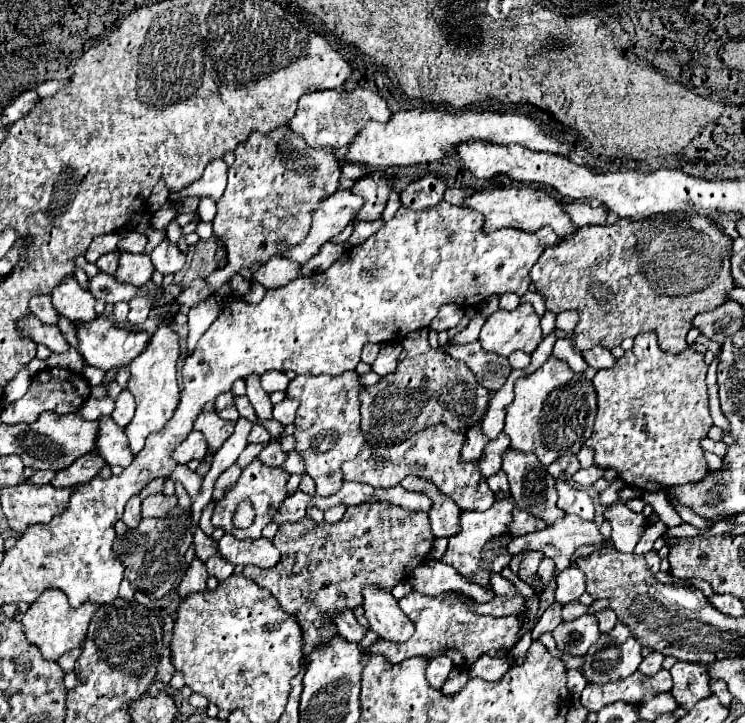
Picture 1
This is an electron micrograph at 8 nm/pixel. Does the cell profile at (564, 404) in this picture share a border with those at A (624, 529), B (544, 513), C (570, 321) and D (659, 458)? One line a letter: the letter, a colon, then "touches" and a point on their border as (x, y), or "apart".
A: apart
B: touches (531, 452)
C: apart
D: touches (596, 412)

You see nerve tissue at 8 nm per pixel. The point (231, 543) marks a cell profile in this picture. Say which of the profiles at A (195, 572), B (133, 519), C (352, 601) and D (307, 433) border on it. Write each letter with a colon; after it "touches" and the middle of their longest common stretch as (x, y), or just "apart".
A: apart
B: apart
C: touches (274, 564)
D: apart

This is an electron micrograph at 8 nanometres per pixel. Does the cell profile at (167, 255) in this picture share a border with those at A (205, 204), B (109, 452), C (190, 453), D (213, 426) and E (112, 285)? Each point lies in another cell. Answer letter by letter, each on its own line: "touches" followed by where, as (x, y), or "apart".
A: apart
B: apart
C: apart
D: apart
E: apart

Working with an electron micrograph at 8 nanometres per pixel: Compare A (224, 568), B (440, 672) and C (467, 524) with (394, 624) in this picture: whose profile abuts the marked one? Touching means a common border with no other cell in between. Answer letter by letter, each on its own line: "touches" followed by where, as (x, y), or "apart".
A: apart
B: apart
C: apart

